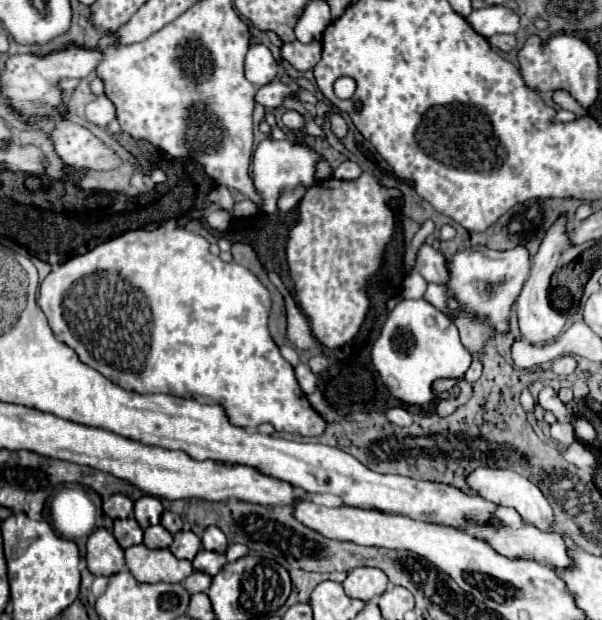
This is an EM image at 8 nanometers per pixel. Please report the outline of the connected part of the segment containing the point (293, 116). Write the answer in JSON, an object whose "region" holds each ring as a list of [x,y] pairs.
{"region":[[[286,111],[284,115],[282,115],[282,121],[284,121],[284,125],[288,127],[288,129],[292,129],[298,137],[296,137],[296,141],[300,141],[300,143],[304,143],[302,141],[302,127],[304,127],[304,117],[298,113],[298,111]]]}

